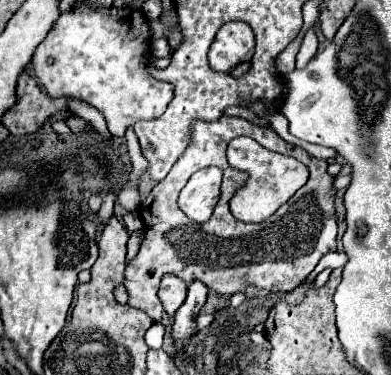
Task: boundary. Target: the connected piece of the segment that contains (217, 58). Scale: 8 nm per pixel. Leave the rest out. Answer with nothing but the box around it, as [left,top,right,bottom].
[208,21,255,73]

